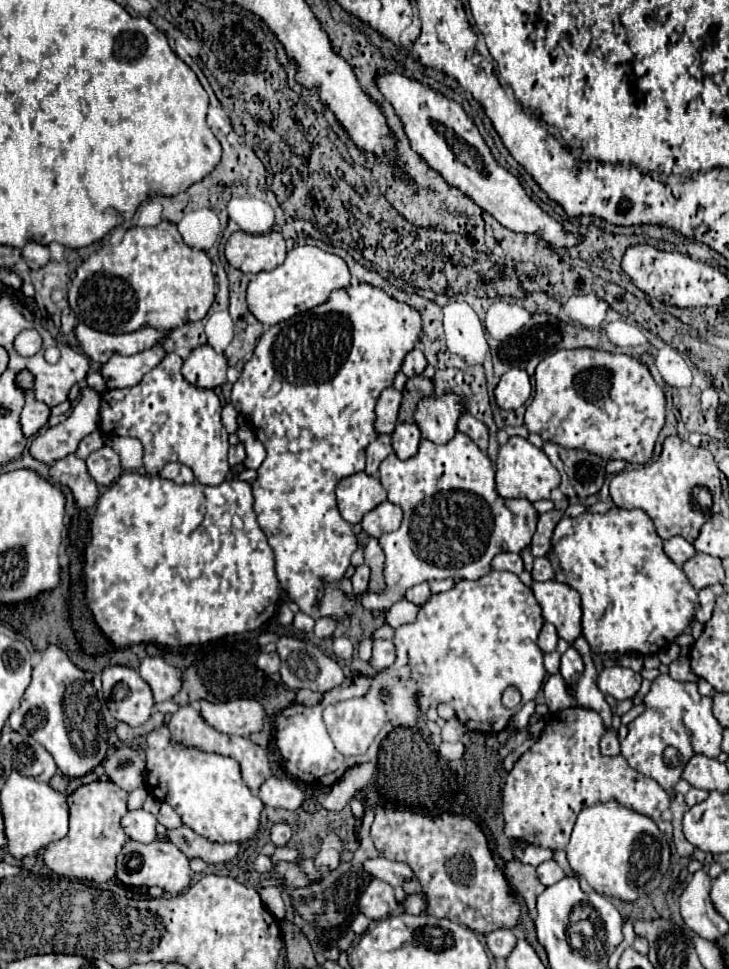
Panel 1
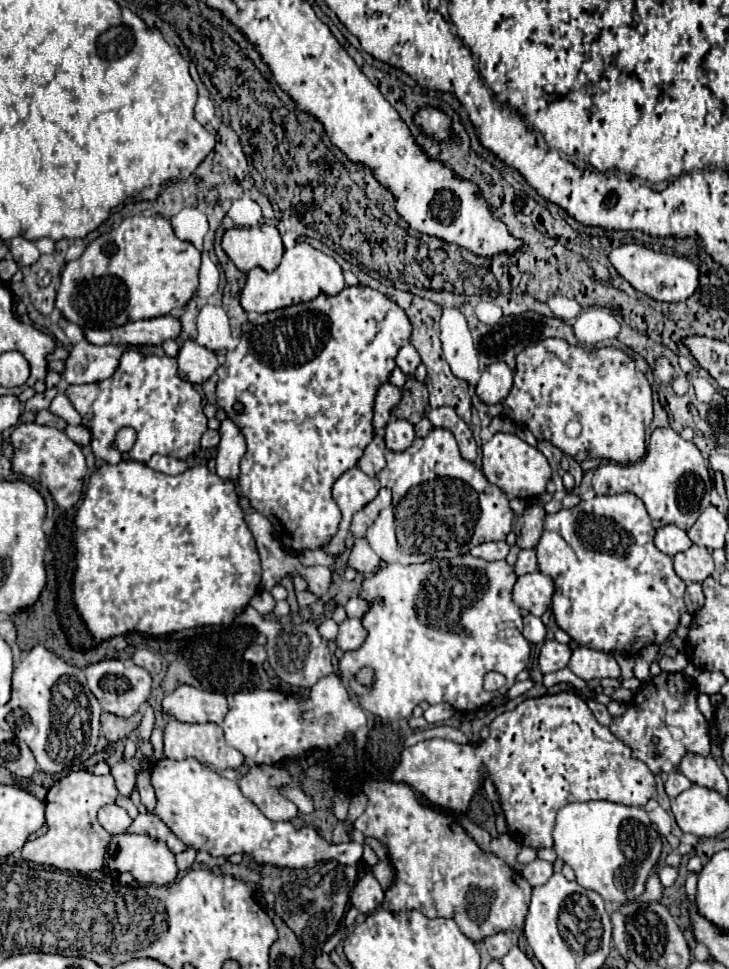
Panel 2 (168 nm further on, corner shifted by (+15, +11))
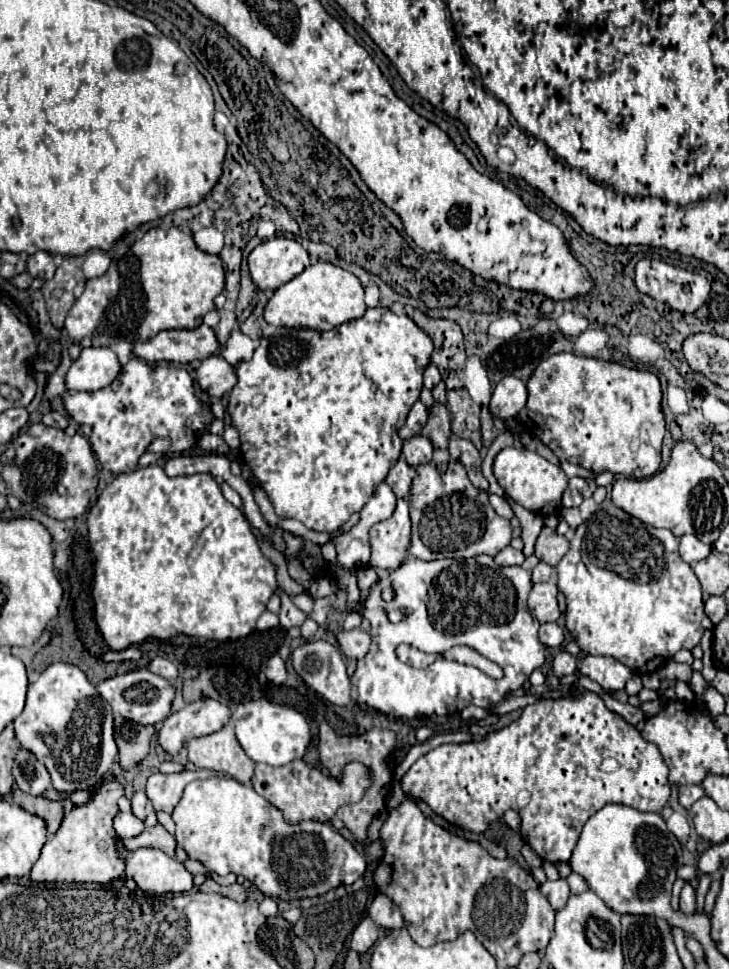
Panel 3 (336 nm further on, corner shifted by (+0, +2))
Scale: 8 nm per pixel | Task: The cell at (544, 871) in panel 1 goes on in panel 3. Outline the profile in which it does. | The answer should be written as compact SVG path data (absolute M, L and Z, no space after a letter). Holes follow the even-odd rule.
M557 879L557 881L545 881L543 885L541 885L541 893L549 899L549 903L551 903L551 907L555 909L555 911L559 911L561 907L565 907L565 903L567 903L567 899L569 899L569 885L567 885L567 881L565 879Z

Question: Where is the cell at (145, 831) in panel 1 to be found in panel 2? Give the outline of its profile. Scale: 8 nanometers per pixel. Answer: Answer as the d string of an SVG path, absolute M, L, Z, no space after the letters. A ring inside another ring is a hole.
M108 804L104 808L100 808L98 812L98 822L110 832L110 834L124 834L130 824L132 818L128 816L128 812L124 808L120 808L118 804Z

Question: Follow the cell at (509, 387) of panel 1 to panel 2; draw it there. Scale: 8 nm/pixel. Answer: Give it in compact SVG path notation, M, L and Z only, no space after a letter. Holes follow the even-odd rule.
M504 362L490 364L476 386L476 394L484 404L498 404L512 388L512 370Z

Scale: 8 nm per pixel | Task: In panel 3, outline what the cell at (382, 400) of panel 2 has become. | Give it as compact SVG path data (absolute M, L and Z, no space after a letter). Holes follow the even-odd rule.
M417 401L417 403L411 407L409 415L407 415L407 421L405 421L403 429L401 429L401 437L403 437L403 439L411 439L411 437L419 435L421 427L427 423L427 417L429 417L427 407L425 407L421 401Z

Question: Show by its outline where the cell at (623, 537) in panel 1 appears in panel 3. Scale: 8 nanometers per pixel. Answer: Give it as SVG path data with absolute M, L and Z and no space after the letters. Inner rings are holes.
M609 507L609 509L601 509L597 511L591 519L587 519L583 525L577 527L575 537L571 541L571 549L569 553L561 559L561 563L555 567L557 575L559 575L559 591L565 595L567 599L567 611L565 611L565 627L567 631L573 635L575 643L589 655L609 655L615 657L617 661L621 661L623 665L627 665L633 673L637 675L645 675L645 673L653 673L657 671L661 665L665 665L679 649L693 649L695 645L699 645L699 639L703 635L703 627L701 627L701 619L705 617L703 613L703 599L701 599L701 585L693 573L693 569L681 561L679 551L677 551L679 539L669 531L669 529L657 529L651 525L645 525L643 521L627 515L625 511L617 509L617 507Z

